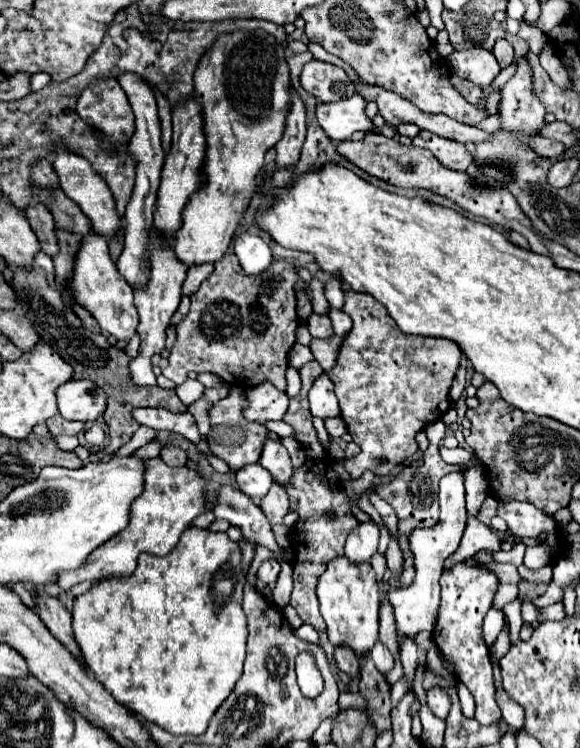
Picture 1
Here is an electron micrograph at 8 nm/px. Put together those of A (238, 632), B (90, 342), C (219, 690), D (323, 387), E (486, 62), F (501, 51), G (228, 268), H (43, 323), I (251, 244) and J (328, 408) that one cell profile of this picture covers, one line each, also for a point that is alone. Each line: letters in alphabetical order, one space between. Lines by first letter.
A C
B H
D J
E
F
G
I

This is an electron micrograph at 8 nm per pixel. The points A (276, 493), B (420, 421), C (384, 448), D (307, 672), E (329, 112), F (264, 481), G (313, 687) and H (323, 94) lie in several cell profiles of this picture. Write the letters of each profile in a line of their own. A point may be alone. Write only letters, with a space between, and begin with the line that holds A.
A
B C
D G
E
F
H

